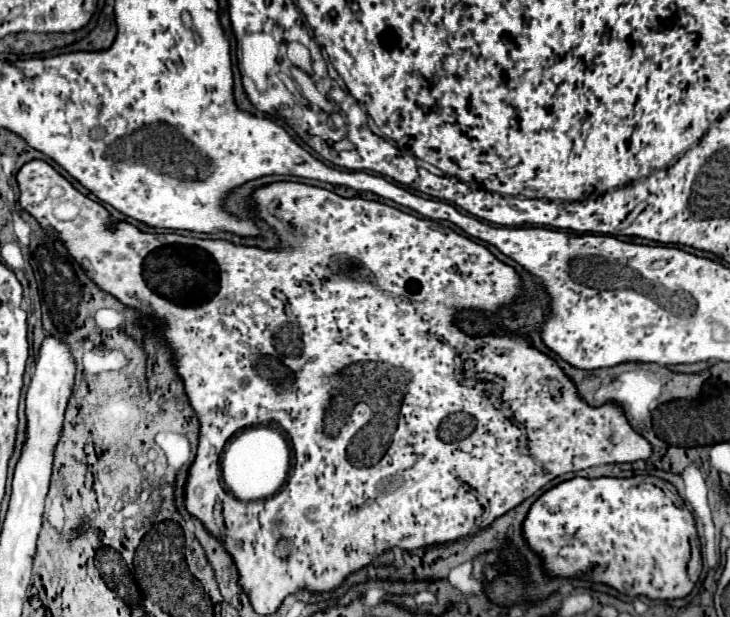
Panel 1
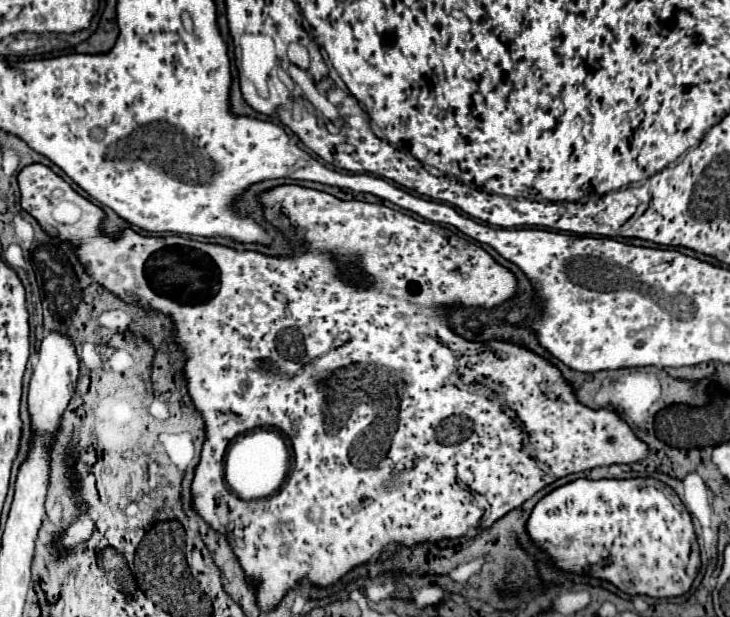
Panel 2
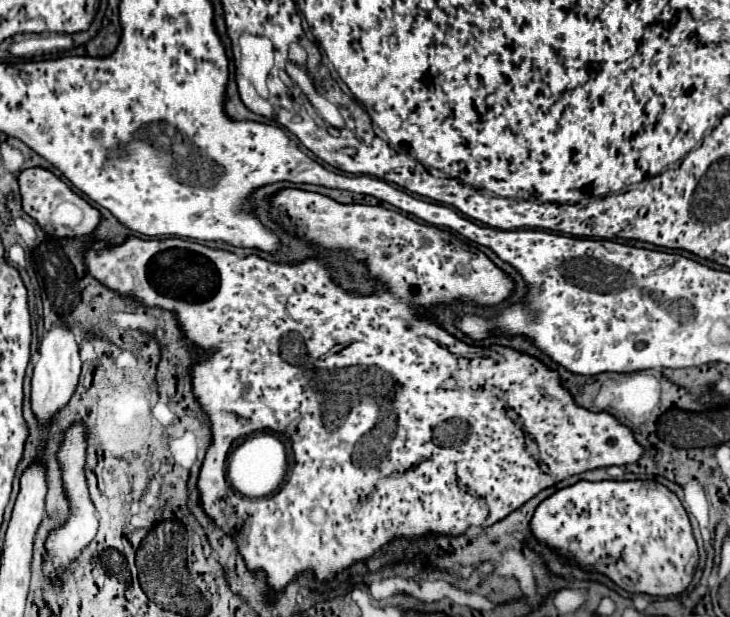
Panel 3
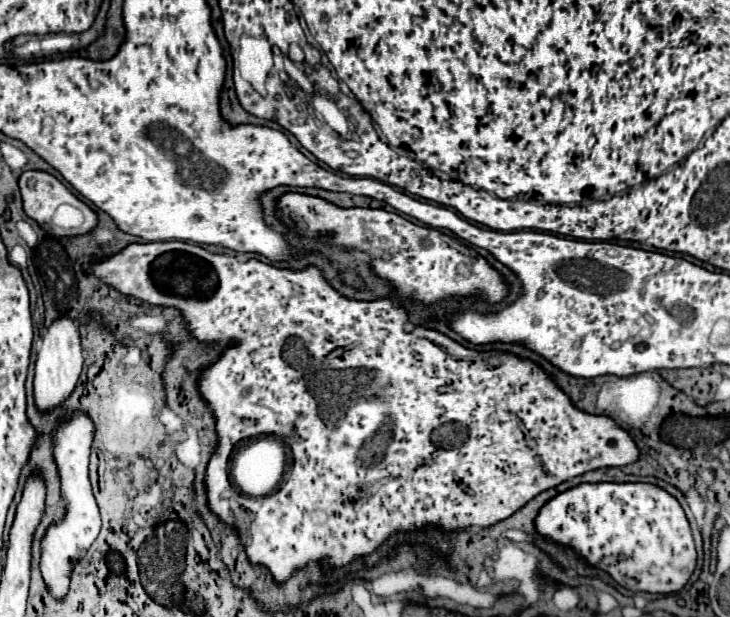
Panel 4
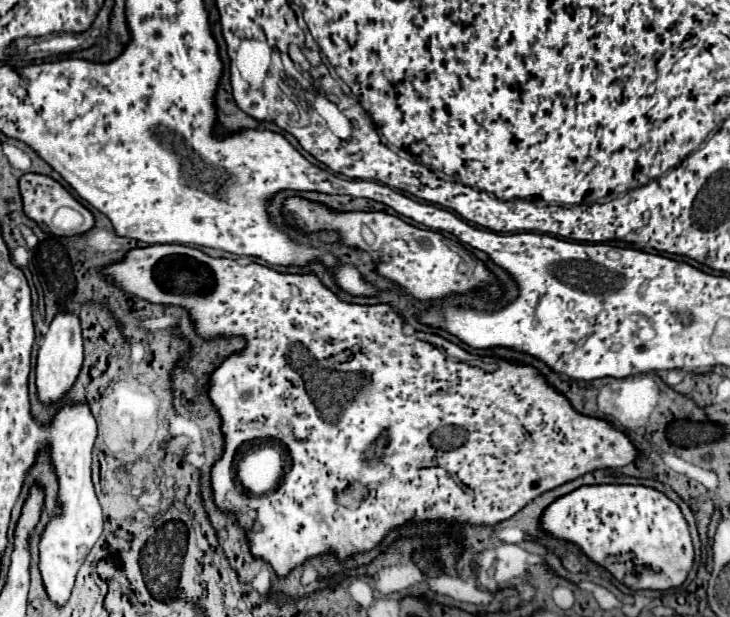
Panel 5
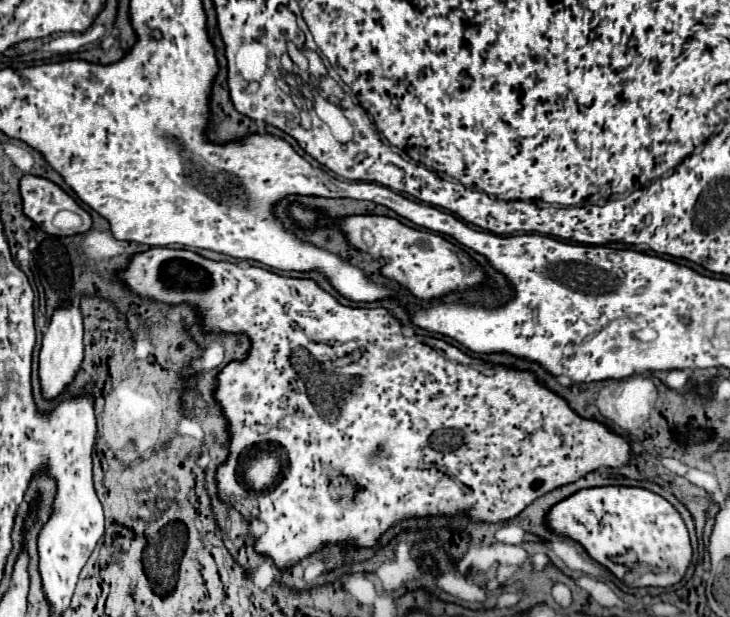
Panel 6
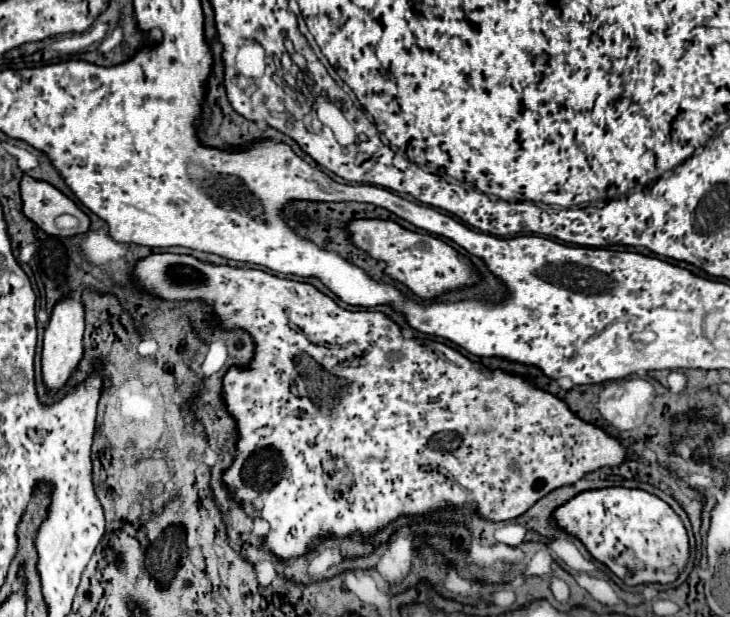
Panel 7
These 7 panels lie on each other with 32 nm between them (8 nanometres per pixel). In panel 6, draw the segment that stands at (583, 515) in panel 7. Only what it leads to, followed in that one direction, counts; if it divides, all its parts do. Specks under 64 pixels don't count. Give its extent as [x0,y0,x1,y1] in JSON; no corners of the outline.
[548,488,692,588]

